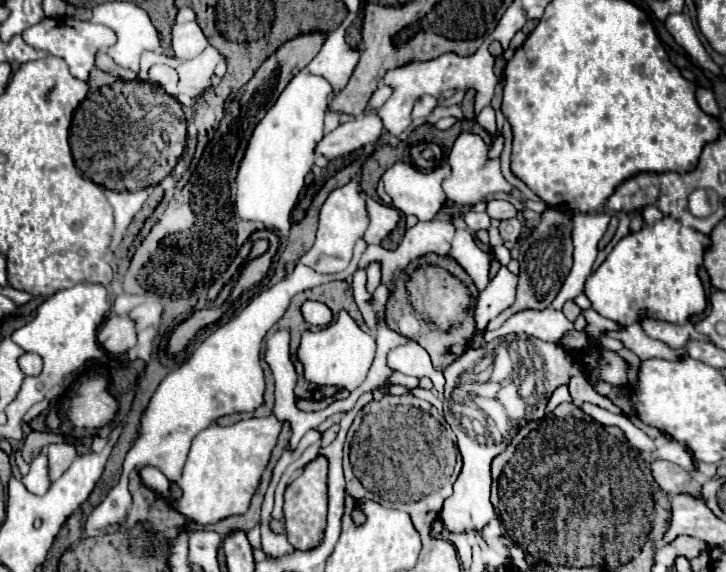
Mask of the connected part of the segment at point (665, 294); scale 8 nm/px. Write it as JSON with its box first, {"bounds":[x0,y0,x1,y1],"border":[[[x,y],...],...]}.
{"bounds":[584,216,708,326],"border":[[[664,216],[660,222],[642,226],[640,232],[630,232],[622,238],[606,262],[588,276],[584,292],[598,314],[622,326],[636,324],[642,318],[686,324],[690,316],[702,314],[706,308],[706,294],[698,278],[698,266],[702,264],[708,242],[706,234]]]}

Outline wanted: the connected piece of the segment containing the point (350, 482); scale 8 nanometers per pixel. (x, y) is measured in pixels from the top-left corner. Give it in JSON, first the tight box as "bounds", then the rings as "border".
{"bounds":[344,458,368,500],"border":[[[346,458],[346,462],[344,462],[344,474],[346,474],[346,490],[348,490],[356,500],[368,498],[368,490],[366,490],[366,488],[360,484],[360,480],[354,476],[348,458]]]}

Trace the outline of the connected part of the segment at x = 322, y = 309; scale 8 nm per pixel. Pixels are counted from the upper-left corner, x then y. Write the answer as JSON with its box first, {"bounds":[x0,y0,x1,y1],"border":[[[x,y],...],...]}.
{"bounds":[302,302,332,326],"border":[[[306,302],[302,306],[304,318],[318,318],[318,326],[328,326],[332,322],[332,310],[322,302]]]}

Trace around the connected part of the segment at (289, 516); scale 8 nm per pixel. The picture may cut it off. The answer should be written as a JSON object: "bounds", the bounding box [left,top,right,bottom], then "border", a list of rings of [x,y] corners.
{"bounds":[284,456,328,550],"border":[[[316,456],[298,476],[284,494],[284,524],[286,524],[286,536],[288,542],[296,550],[310,550],[316,548],[322,540],[322,532],[326,530],[326,510],[328,510],[328,498],[326,498],[326,472],[328,472],[328,460],[324,456]]]}

